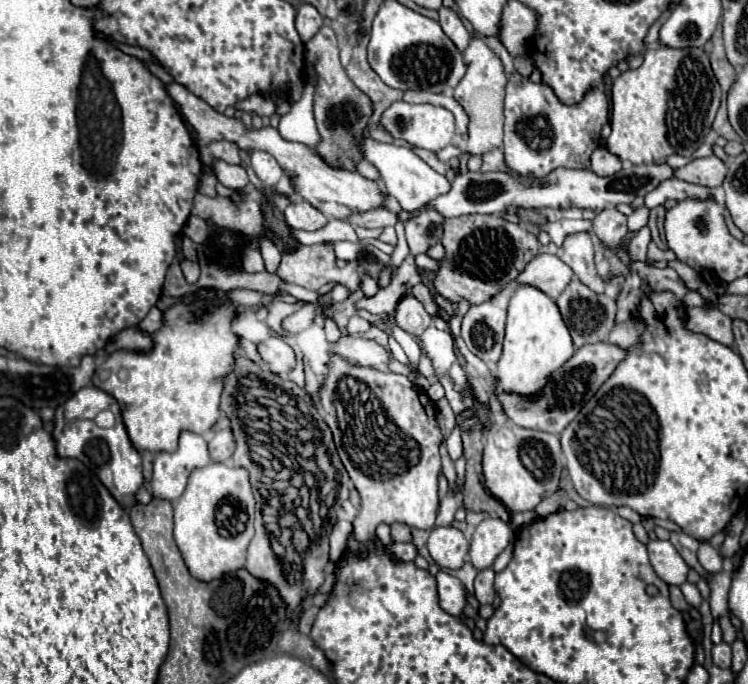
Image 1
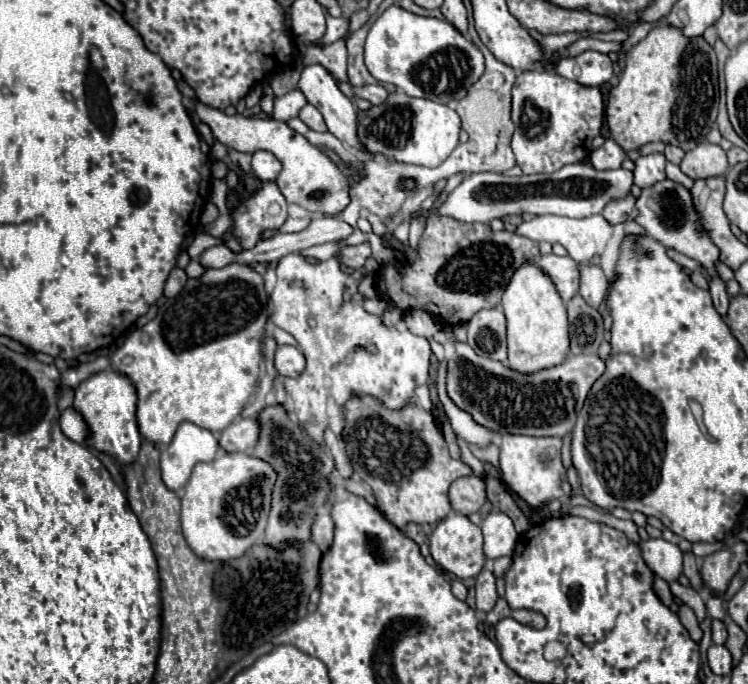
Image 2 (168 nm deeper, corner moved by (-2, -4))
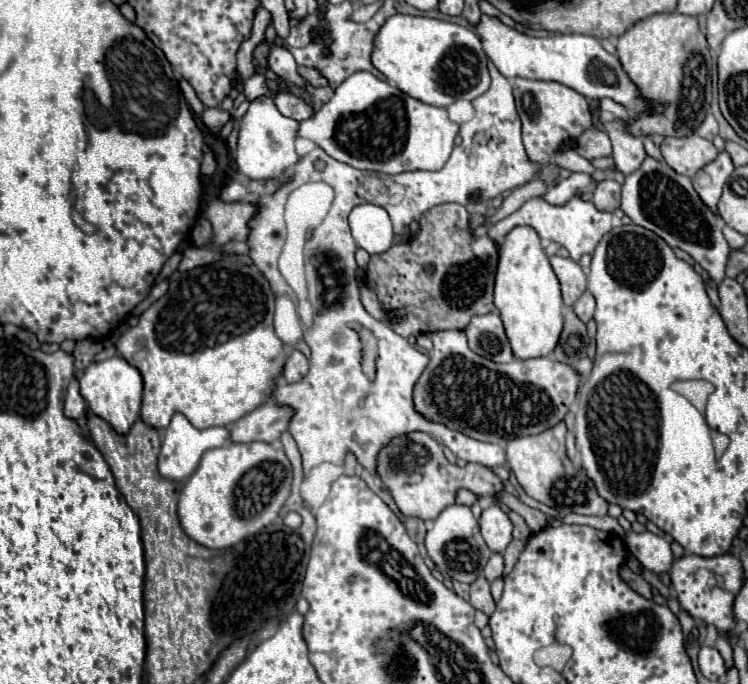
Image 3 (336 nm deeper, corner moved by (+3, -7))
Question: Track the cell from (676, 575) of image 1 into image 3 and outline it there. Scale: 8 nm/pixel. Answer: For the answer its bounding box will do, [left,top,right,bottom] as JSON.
[625,532,673,574]

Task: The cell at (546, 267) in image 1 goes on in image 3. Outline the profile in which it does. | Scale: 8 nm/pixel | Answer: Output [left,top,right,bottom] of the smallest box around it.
[549,256,587,306]

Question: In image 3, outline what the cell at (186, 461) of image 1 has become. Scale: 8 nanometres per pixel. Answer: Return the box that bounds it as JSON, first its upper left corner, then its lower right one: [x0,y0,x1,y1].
[159,414,229,482]

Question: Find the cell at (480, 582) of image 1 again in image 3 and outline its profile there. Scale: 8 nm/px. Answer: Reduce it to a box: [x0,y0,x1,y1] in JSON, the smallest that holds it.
[471,576,495,616]

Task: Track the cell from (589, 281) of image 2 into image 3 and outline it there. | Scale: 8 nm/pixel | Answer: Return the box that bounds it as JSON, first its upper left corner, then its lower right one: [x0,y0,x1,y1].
[575,292,595,322]

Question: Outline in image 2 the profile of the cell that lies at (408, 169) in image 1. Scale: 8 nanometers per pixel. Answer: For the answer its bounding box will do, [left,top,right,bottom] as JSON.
[300,65,364,151]

